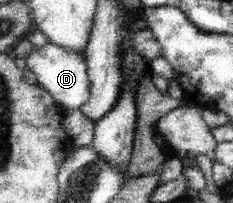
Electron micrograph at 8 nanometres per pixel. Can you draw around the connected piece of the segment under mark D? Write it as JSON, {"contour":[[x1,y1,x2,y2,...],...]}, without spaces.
{"contour":[[52,43,33,47,25,58,27,68,36,75,37,84,48,91,62,107,69,109,79,109,88,102,90,96,90,81,85,60,84,54,66,50]]}

